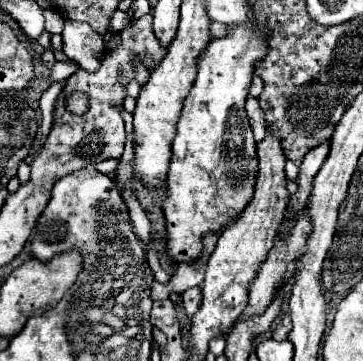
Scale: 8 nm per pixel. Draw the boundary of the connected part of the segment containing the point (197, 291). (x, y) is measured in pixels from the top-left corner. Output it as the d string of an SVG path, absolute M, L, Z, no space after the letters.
M193 287L193 289L187 289L183 293L183 307L187 311L189 317L193 317L193 313L197 313L201 305L201 287Z

